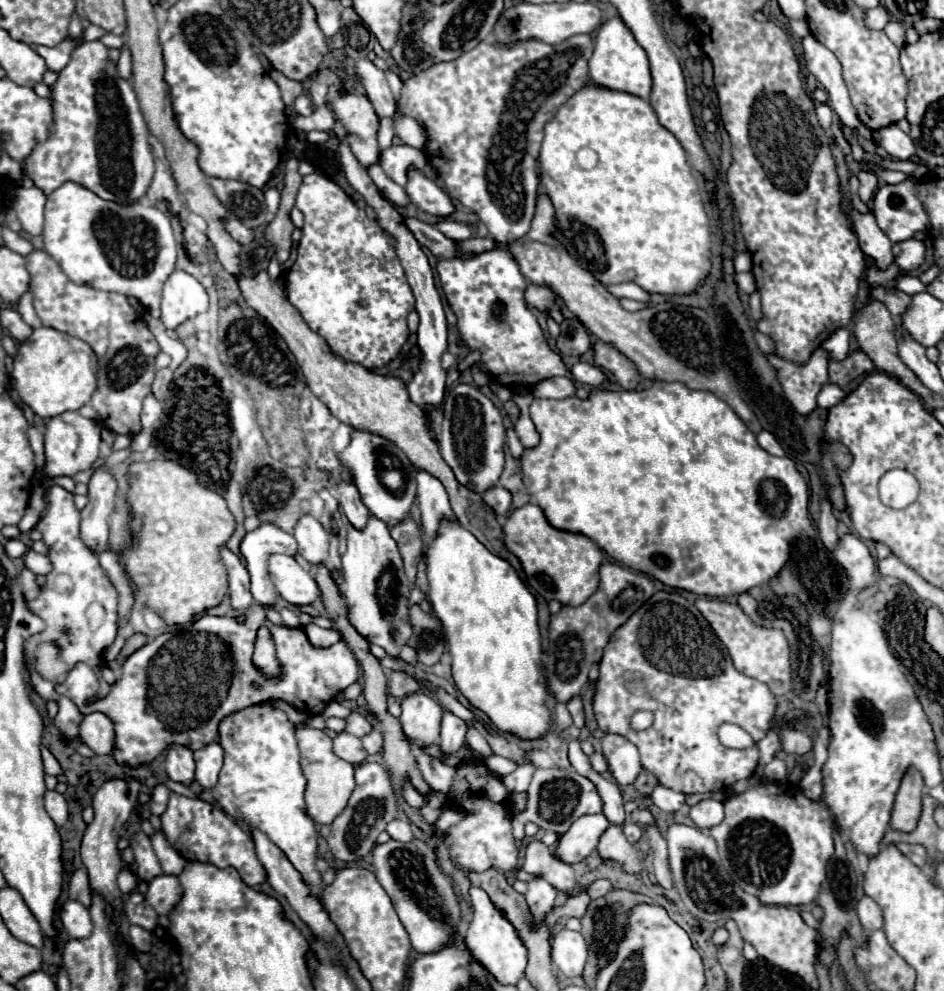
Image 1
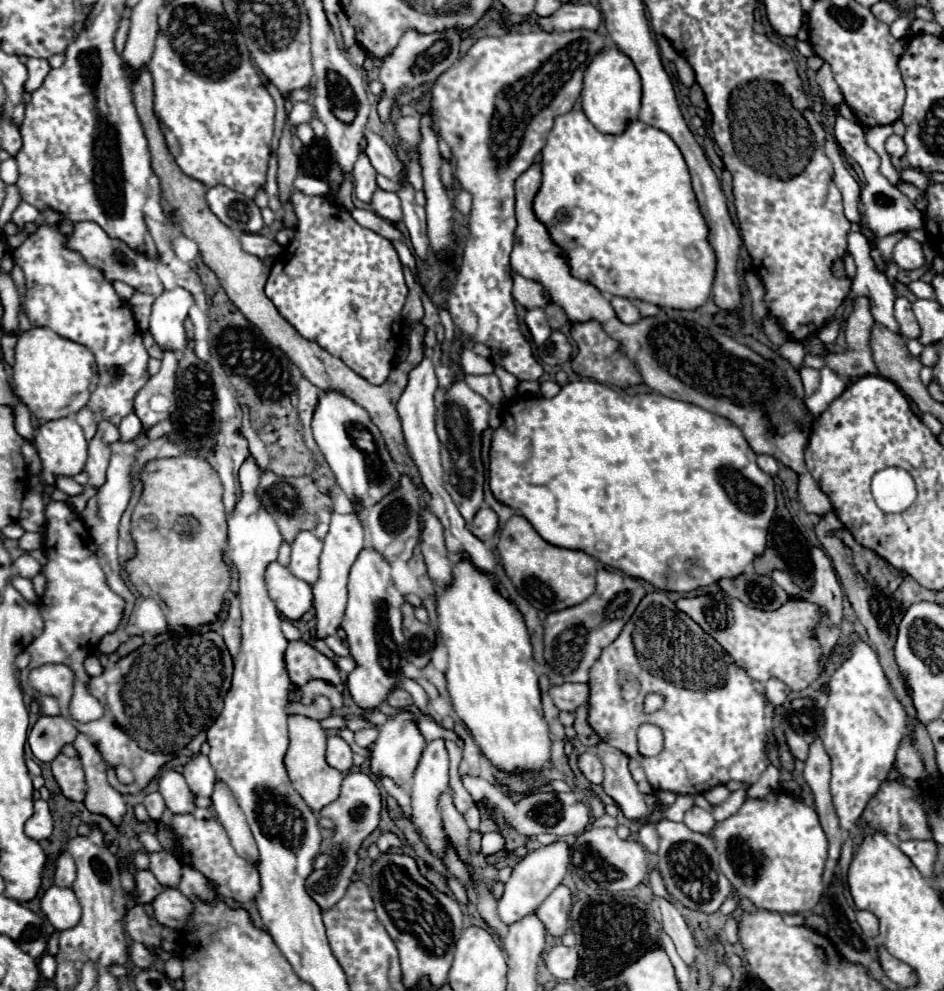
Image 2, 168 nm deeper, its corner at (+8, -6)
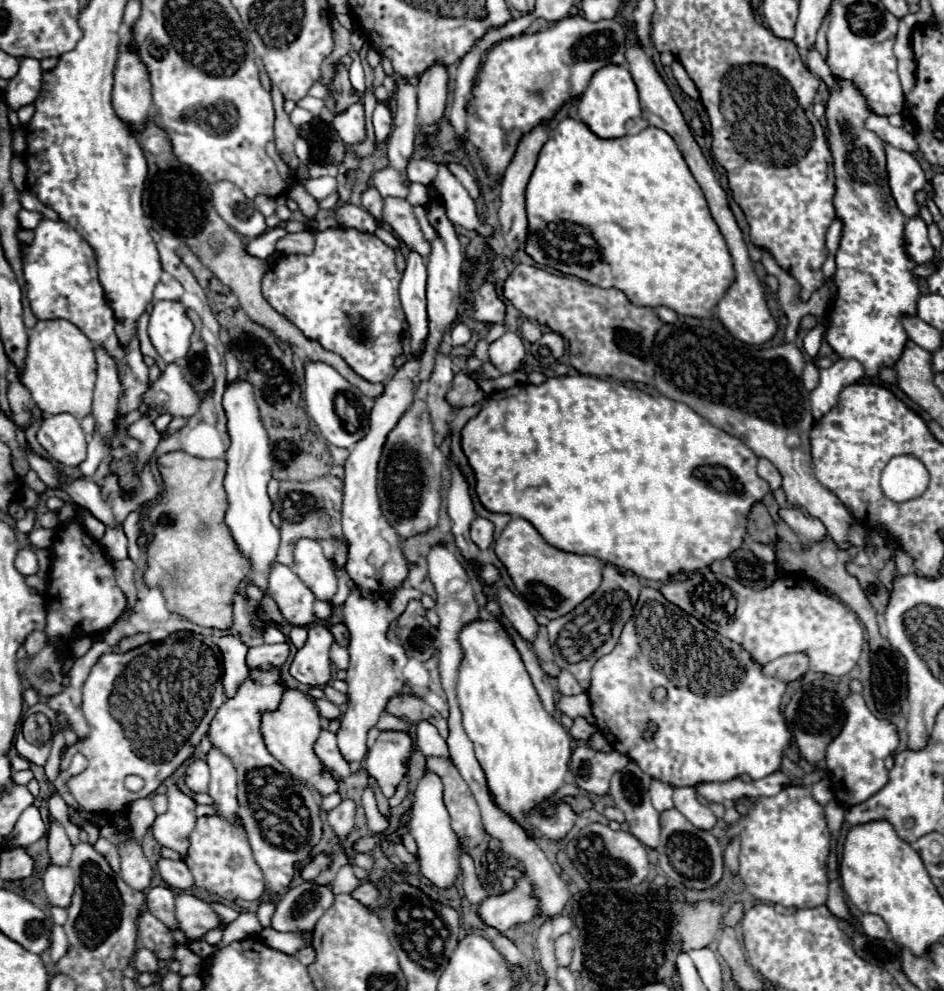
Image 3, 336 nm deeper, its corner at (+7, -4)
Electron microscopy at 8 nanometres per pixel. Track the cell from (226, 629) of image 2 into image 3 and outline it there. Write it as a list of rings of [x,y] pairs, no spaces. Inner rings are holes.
[[[237,636],[215,638],[215,644],[219,646],[219,650],[223,654],[223,690],[225,690],[227,698],[233,698],[237,694],[239,686],[249,676],[249,670],[245,668],[247,646]]]

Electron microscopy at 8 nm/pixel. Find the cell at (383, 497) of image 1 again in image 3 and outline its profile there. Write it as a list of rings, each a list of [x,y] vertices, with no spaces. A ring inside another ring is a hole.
[[[311,360],[305,362],[305,402],[307,402],[309,416],[321,428],[321,434],[327,438],[327,442],[333,444],[333,446],[351,448],[369,430],[369,412],[373,408],[373,400],[367,398],[365,394],[361,394],[357,388],[353,388],[335,368],[331,368],[325,362],[311,362]],[[339,392],[343,392],[345,396],[349,396],[351,400],[355,400],[359,404],[359,408],[357,408],[357,416],[359,416],[357,426],[347,424],[347,422],[343,422],[337,416],[337,412],[335,412],[335,398],[337,398]]]

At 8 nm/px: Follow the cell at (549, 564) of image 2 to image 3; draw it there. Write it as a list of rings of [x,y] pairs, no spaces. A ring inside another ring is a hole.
[[[511,518],[507,528],[495,540],[495,554],[529,608],[549,620],[569,614],[601,584],[603,562],[599,558],[569,554],[547,544],[541,534],[523,518]]]

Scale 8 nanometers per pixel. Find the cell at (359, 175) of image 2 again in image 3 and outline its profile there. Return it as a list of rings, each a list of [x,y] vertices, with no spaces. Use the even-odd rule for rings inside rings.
[[[373,186],[363,192],[361,204],[363,204],[363,208],[365,208],[379,224],[383,224],[383,198],[381,198],[381,194],[379,194]]]

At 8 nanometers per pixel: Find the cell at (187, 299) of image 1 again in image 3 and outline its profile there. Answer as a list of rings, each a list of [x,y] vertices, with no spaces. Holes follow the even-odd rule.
[[[155,300],[149,312],[149,338],[159,356],[171,364],[187,356],[193,324],[185,314],[185,306],[173,300]]]

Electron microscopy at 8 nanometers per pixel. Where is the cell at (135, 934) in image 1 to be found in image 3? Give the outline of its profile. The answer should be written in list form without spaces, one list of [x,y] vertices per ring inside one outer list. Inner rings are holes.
[[[141,948],[135,954],[135,968],[137,968],[137,972],[157,972],[159,960],[151,950]]]

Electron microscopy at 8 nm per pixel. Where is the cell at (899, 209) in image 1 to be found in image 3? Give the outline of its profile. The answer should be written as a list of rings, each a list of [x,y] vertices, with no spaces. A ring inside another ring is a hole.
[[[891,144],[885,146],[885,152],[889,156],[889,186],[893,188],[893,198],[907,218],[915,216],[919,212],[915,194],[925,186],[925,172],[913,154]]]

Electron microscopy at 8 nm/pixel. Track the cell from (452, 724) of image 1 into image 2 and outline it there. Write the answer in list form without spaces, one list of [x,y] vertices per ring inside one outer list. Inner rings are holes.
[[[442,738],[432,740],[416,768],[414,774],[414,788],[412,788],[412,822],[418,826],[422,838],[426,840],[428,848],[436,854],[442,856],[446,850],[446,832],[442,828],[440,812],[438,812],[438,796],[448,788],[448,750]]]

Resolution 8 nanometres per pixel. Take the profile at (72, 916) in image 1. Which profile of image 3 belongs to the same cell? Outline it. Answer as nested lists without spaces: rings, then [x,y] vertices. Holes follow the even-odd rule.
[[[49,864],[43,876],[43,884],[45,884],[49,904],[63,906],[63,908],[69,906],[69,900],[75,888],[75,876],[73,876],[71,866]]]

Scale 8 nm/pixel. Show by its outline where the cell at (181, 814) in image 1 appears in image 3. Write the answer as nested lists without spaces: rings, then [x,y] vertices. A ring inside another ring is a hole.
[[[219,814],[197,818],[185,864],[189,866],[197,888],[205,888],[225,900],[259,900],[265,892],[263,872],[251,854],[243,824],[231,822]]]

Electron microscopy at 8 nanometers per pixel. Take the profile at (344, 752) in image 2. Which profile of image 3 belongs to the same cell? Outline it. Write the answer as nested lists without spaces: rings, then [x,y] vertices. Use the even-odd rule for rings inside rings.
[[[321,730],[319,738],[317,738],[315,746],[313,746],[313,752],[315,752],[315,756],[317,756],[327,768],[335,770],[339,776],[347,778],[347,776],[351,774],[349,764],[343,760],[343,756],[341,756],[341,752],[339,752],[339,748],[337,748],[337,738],[335,738],[333,732]]]

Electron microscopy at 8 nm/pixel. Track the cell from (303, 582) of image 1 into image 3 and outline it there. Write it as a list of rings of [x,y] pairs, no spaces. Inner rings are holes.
[[[273,564],[269,574],[269,596],[289,624],[311,626],[315,622],[315,596],[289,566]]]

